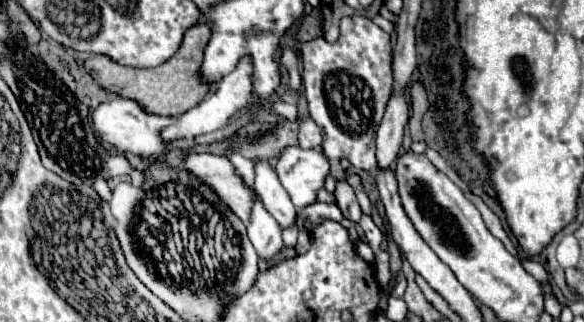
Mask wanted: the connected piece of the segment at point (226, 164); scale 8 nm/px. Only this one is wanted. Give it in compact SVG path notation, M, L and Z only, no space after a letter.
M209 153L189 155L183 163L183 169L193 173L205 185L213 187L221 201L225 201L243 223L249 221L253 203L257 201L257 193L243 183L227 157Z

